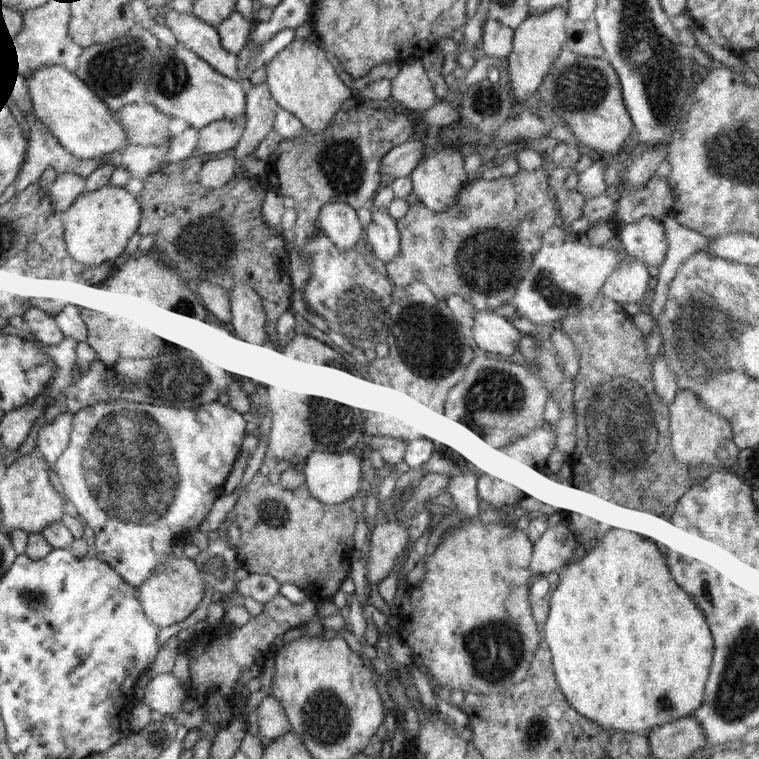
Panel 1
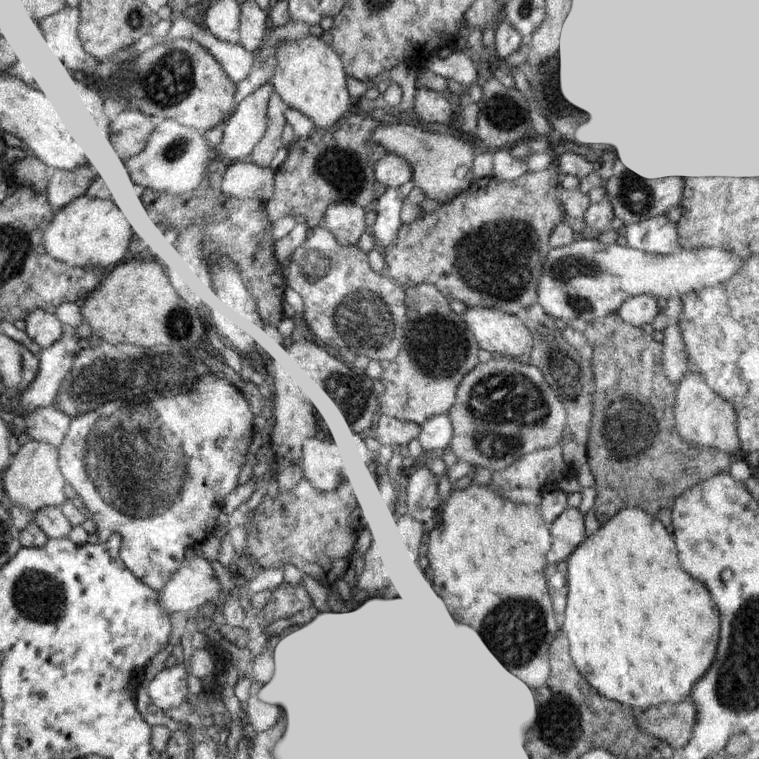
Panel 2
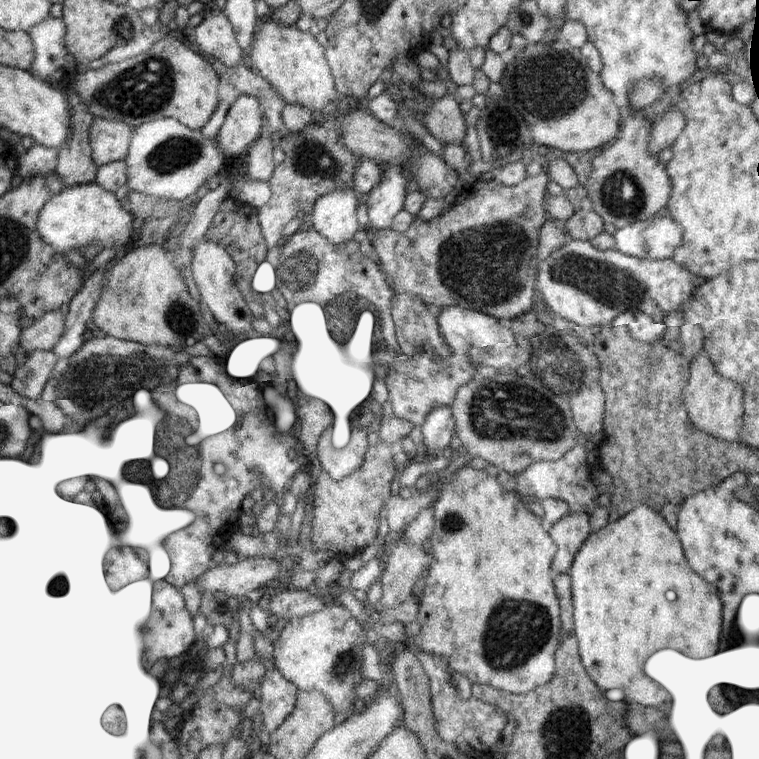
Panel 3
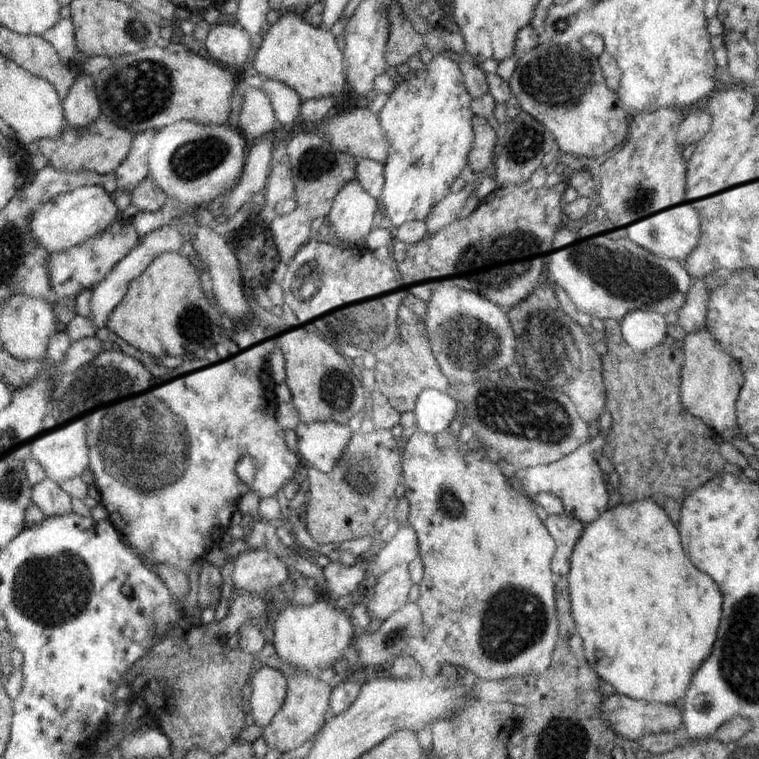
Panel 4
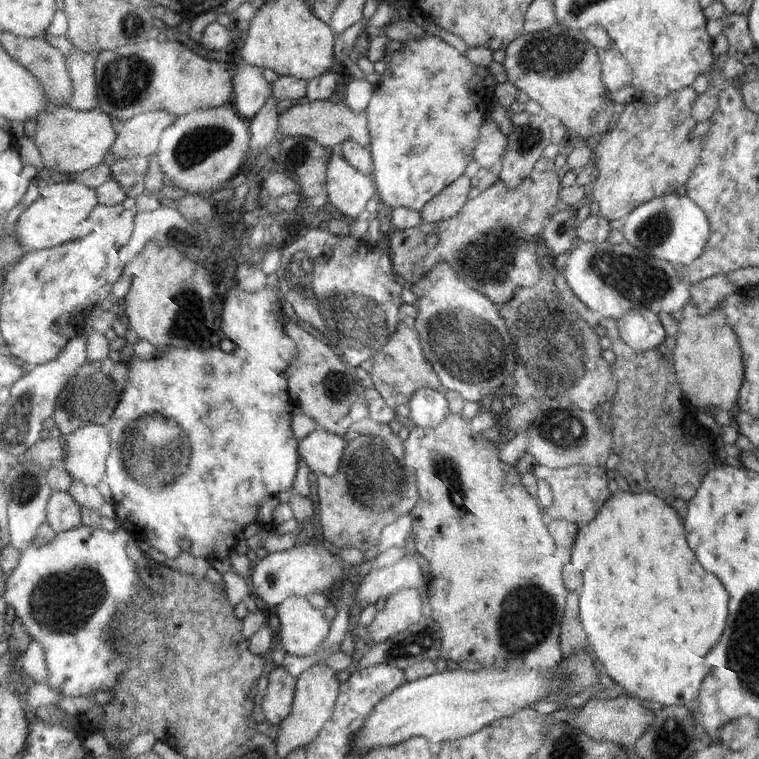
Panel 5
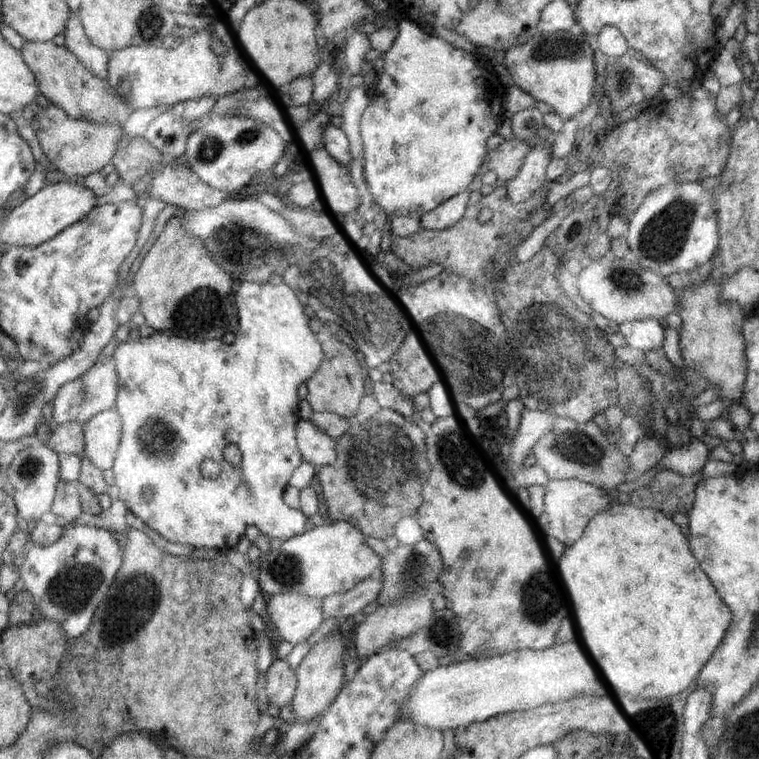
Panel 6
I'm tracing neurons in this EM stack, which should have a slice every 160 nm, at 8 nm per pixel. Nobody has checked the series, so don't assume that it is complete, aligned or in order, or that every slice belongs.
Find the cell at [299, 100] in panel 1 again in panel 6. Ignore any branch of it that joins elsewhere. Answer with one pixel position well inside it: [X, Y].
[277, 39]

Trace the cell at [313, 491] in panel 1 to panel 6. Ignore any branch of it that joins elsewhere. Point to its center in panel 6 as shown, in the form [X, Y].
[318, 447]

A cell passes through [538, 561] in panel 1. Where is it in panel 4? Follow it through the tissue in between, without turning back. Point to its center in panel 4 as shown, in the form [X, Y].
[565, 531]

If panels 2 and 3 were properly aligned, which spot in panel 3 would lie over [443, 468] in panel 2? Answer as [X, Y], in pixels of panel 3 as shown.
[441, 473]

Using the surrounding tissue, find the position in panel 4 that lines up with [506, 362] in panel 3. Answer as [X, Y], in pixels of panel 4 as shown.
[496, 356]

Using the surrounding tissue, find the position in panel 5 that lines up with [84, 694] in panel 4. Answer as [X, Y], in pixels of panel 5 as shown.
[92, 703]

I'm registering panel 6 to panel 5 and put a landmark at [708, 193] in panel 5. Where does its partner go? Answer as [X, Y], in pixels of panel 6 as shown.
[711, 199]

